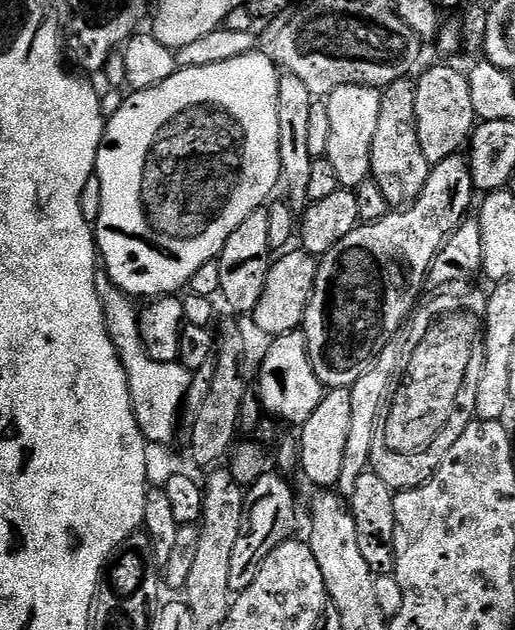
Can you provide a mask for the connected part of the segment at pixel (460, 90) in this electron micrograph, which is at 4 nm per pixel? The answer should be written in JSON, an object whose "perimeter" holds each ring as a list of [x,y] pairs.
{"perimeter":[[[430,67],[422,76],[417,76],[414,88],[416,133],[420,137],[420,149],[424,149],[426,160],[433,165],[459,154],[469,144],[476,126],[472,92],[468,89],[466,75],[454,67]]]}

